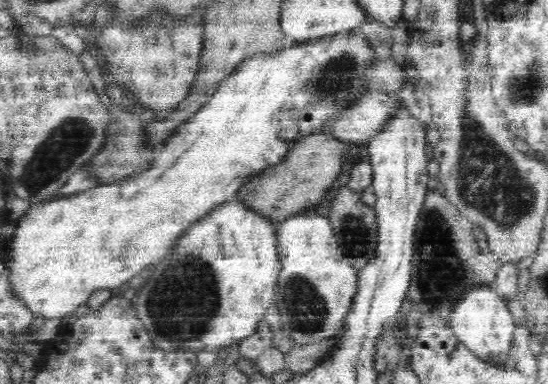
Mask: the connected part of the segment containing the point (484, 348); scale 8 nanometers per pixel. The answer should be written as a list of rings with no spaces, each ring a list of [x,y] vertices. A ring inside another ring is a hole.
[[[478,286],[469,291],[453,309],[449,315],[448,324],[456,337],[468,350],[484,362],[491,365],[492,368],[500,366],[508,353],[512,349],[512,339],[514,339],[514,329],[517,326],[513,320],[512,307],[506,305],[504,300],[496,293],[494,289],[484,286]]]

